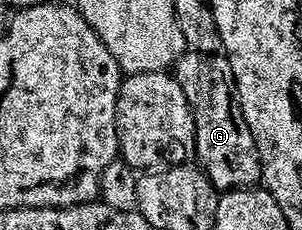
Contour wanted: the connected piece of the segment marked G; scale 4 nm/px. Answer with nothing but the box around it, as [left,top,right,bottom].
[172,49,262,193]

